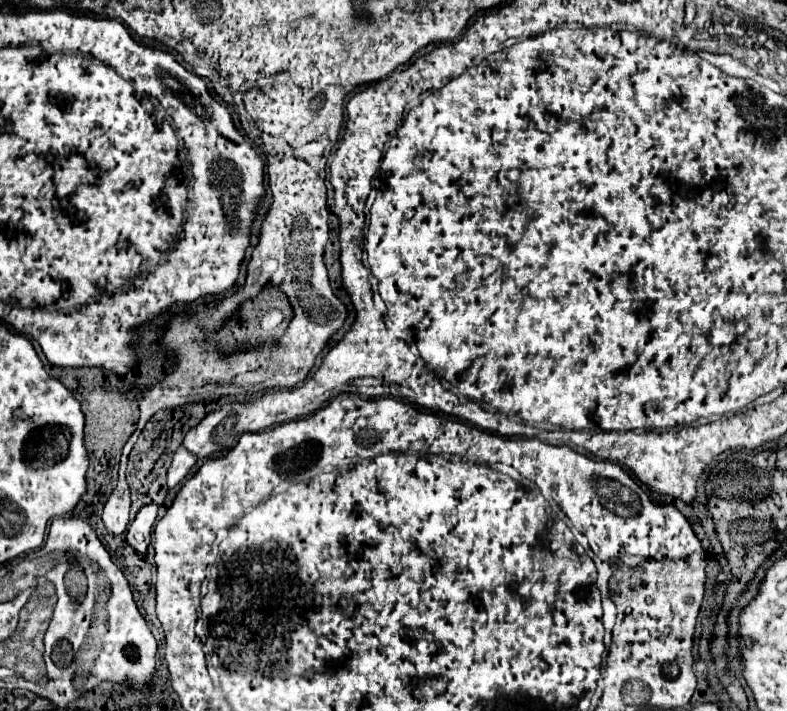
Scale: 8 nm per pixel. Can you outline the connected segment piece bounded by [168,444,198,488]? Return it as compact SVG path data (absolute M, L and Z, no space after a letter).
M180 444L180 448L174 452L172 466L168 468L168 488L178 486L196 464L198 464L198 456L188 448L184 448L184 444Z

